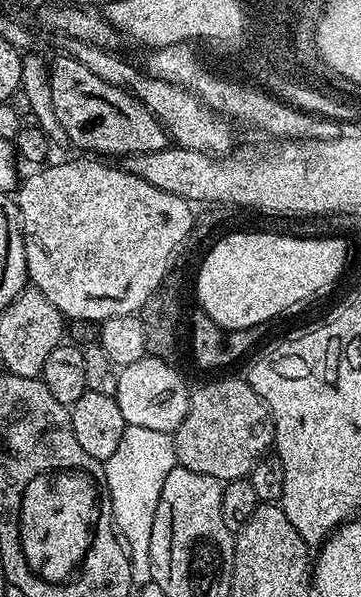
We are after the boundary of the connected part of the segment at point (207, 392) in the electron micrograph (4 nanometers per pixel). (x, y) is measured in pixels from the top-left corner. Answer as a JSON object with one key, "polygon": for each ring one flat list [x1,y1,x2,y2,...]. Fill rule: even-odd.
{"polygon":[[242,376,211,381,190,394,187,414,173,434,175,459,189,471,213,475,221,482,250,478,253,467,273,445,273,426,267,405]]}

